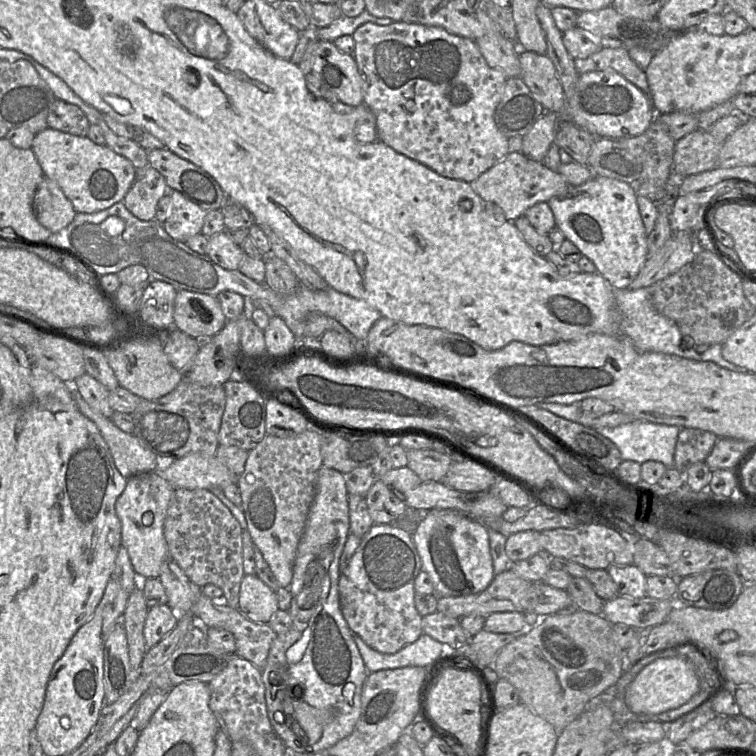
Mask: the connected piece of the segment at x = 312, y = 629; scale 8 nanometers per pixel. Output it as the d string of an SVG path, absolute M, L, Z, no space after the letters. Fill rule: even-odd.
M321 466L317 474L316 493L307 514L294 561L293 578L289 585L291 606L288 611L292 624L287 632L277 634L273 640L262 671L270 724L290 752L316 753L333 746L352 733L361 715L362 690L369 672L354 641L354 633L342 614L338 587L340 557L349 535L348 512L345 475ZM306 632L309 639L302 658L293 663L294 665L289 664L286 660L287 650ZM295 686L302 689L299 699L303 699L307 704L319 710L337 710L337 715L327 721L321 738L314 745L307 745L300 727L295 730L291 720L288 723L283 722L285 714L280 711L293 714L293 708L290 703L280 699L285 697L287 691L289 697L294 697L291 690Z

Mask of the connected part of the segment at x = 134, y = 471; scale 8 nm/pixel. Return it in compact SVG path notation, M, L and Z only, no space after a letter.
M75 381L69 385L69 391L79 411L97 426L111 452L115 467L124 478L154 472L157 456L153 452L142 447L137 437L121 431L110 419L93 410L78 392Z

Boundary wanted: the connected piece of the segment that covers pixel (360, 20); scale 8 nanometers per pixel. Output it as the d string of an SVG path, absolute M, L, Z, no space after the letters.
M364 10L356 17L347 17L342 15L327 27L309 28L306 32L301 33L308 33L316 40L333 42L340 36L352 35L359 26L367 22L375 23L381 26L387 26L392 24L394 21L390 18L375 17L368 11Z

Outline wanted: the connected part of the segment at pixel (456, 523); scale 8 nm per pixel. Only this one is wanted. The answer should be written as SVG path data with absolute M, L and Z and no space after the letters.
M452 510L425 512L412 533L425 571L438 597L457 597L484 591L494 578L488 528L475 519Z

